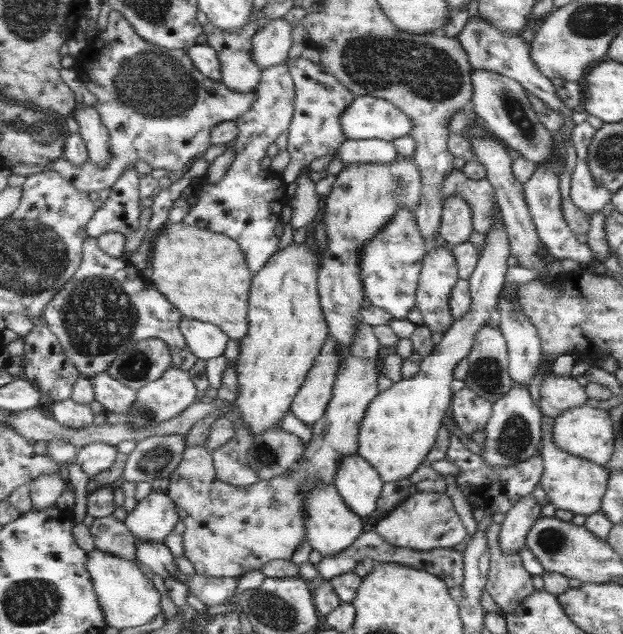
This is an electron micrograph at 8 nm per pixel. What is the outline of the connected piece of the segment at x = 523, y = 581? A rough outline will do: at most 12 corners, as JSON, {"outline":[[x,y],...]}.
{"outline":[[499,524],[485,537],[490,568],[485,590],[511,613],[536,589],[519,555],[499,547]]}

